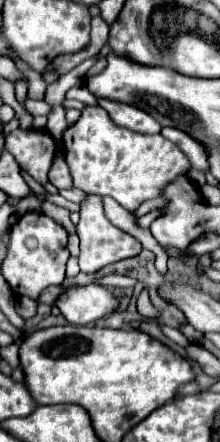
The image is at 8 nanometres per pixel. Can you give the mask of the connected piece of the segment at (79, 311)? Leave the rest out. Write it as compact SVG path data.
M87 284L81 288L71 288L63 292L55 306L63 312L69 324L85 326L115 310L117 300L99 284Z

